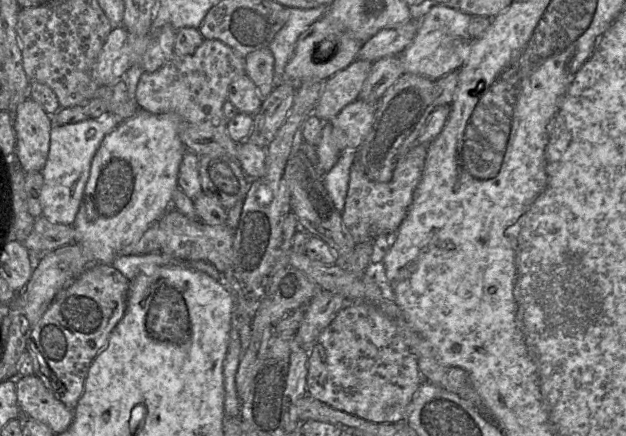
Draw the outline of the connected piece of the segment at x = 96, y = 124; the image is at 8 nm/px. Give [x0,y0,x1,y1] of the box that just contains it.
[40,113,120,225]

